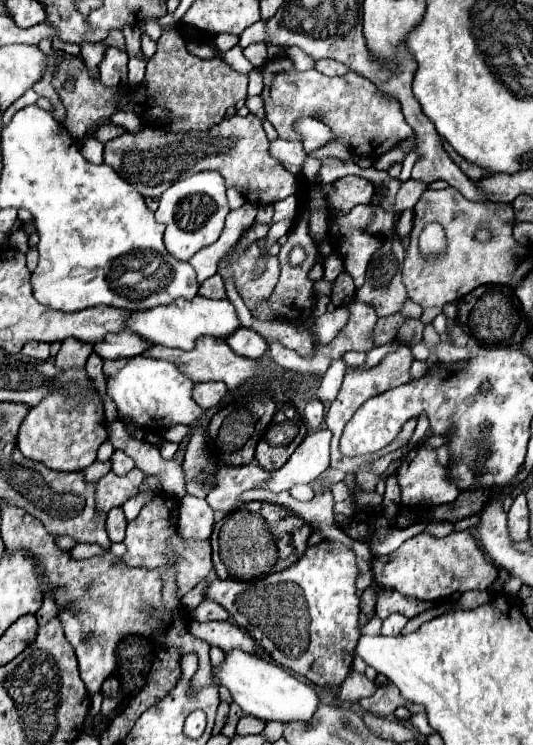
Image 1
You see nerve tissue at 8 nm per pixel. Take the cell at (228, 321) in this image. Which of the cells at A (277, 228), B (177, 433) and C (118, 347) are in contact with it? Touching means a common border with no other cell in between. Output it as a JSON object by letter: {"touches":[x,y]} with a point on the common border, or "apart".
{"A":"apart","B":"apart","C":{"touches":[141,335]}}

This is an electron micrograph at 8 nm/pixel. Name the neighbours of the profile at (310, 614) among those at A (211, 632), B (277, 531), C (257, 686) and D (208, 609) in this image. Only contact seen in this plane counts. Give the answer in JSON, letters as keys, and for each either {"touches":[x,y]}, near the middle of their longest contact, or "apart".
{"A":{"touches":[249,635]},"B":{"touches":[289,564]},"C":{"touches":[286,668]},"D":{"touches":[221,605]}}

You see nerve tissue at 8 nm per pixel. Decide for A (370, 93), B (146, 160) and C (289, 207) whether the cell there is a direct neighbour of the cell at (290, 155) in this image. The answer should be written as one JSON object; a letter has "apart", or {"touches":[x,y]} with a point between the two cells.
{"A":{"touches":[288,138]},"B":{"touches":[280,162]},"C":"apart"}

